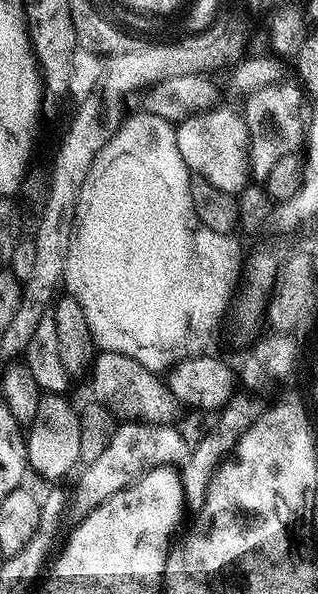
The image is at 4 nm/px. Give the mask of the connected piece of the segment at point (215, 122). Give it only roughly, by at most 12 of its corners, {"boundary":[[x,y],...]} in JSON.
{"boundary":[[224,108],[177,122],[195,178],[237,195],[252,181],[245,116]]}

